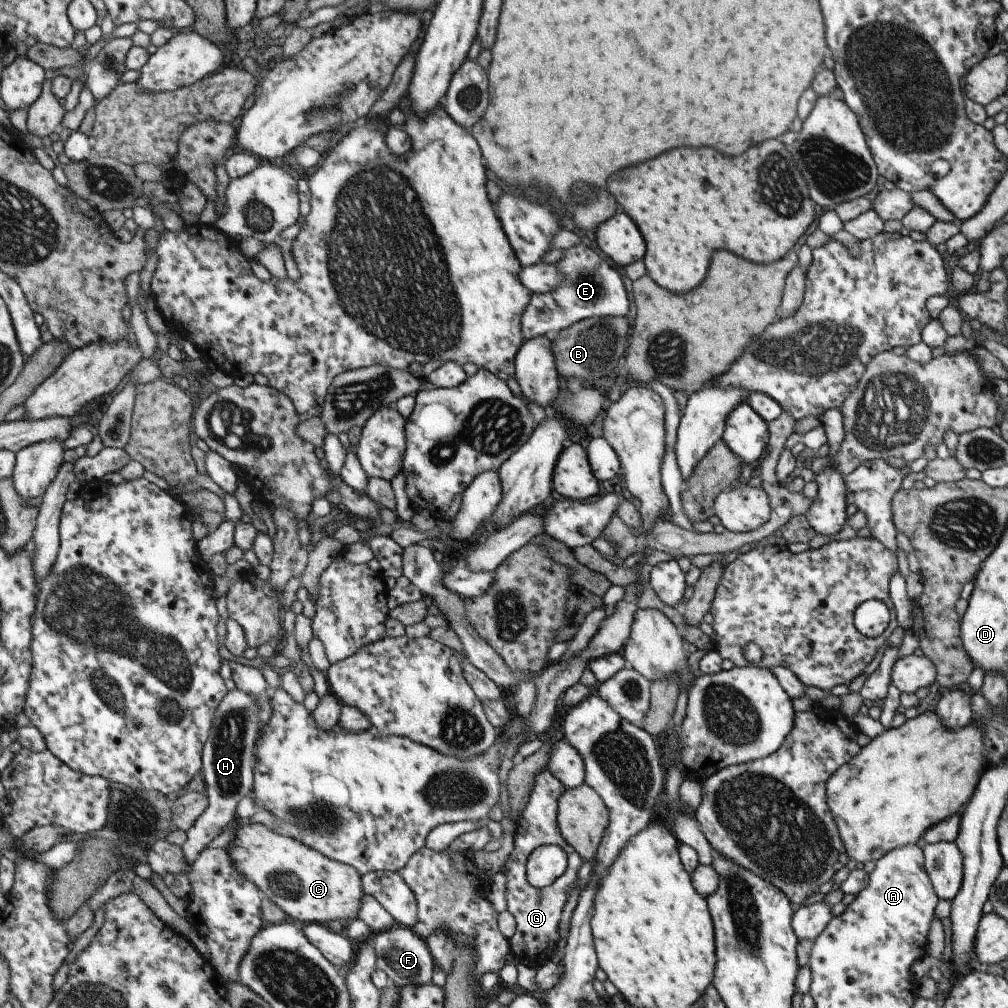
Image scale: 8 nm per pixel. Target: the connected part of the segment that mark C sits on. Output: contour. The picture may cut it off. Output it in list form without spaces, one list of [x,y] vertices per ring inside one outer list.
[[[244,821],[234,822],[234,837],[226,853],[235,870],[251,881],[291,922],[332,924],[356,916],[363,896],[362,884],[358,872],[349,865],[329,860],[315,849],[262,824]]]

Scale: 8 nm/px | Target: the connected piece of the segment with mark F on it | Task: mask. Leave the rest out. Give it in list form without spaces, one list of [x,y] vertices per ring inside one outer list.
[[[396,924],[376,932],[370,941],[376,954],[376,968],[386,974],[389,984],[395,987],[417,987],[430,981],[434,960],[426,942],[422,937],[415,936],[413,929]]]

